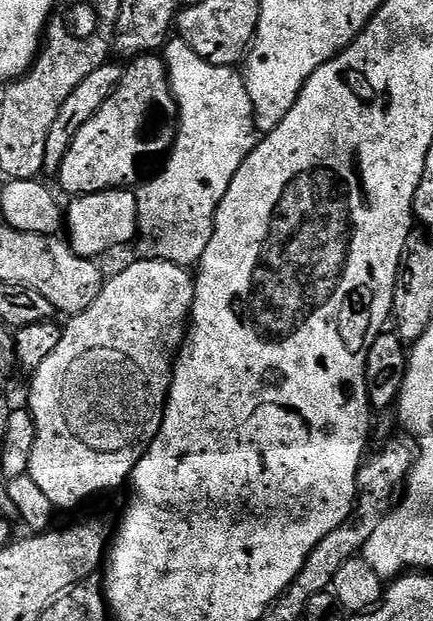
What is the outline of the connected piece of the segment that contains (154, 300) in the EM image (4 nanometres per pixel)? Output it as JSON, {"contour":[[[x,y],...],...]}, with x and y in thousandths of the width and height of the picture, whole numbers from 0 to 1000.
{"contour":[[[312,417],[309,425],[293,428],[284,438],[273,438],[263,446],[238,456],[231,473],[203,499],[180,509],[159,510],[157,520],[145,527],[139,551],[129,551],[129,564],[92,583],[92,589],[74,602],[79,612],[69,618],[69,646],[65,655],[79,684],[83,686],[83,712],[74,712],[67,767],[83,783],[92,783],[102,802],[122,812],[127,820],[171,818],[252,786],[273,786],[293,778],[323,738],[342,725],[342,718],[360,705],[383,665],[383,639],[393,636],[393,607],[402,602],[402,581],[420,560],[420,549],[430,546],[430,531],[439,520],[439,494],[448,491],[448,444],[427,430],[402,427],[383,420],[337,420]]]}

